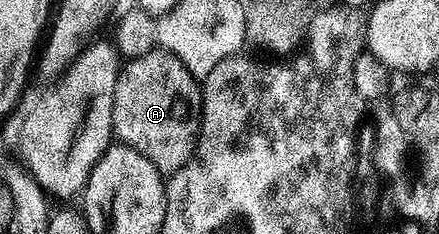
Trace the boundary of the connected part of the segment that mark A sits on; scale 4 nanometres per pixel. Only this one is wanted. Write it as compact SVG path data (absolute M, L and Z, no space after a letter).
M160 48L152 50L145 56L128 59L117 73L113 97L113 133L124 145L151 160L160 174L168 176L187 164L197 146L197 134L201 130L202 101L202 87L194 81L193 74L179 58Z

